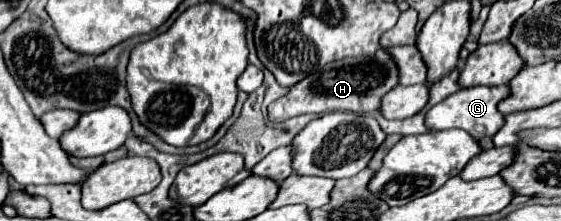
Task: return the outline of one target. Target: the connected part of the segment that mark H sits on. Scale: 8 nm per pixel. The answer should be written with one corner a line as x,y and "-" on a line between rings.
380,48
372,56
342,58
330,62
326,72
316,72
290,88
290,92
268,106
270,122
284,122
298,114
322,114
322,112
374,112
380,108
382,96
398,84
398,66
388,50

